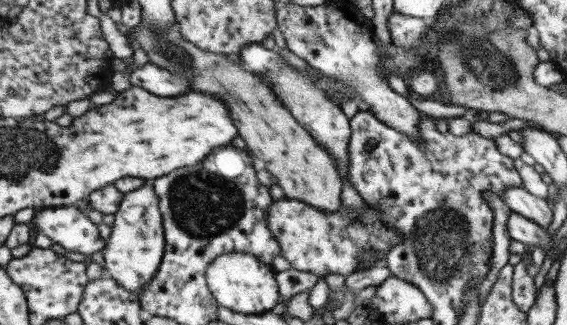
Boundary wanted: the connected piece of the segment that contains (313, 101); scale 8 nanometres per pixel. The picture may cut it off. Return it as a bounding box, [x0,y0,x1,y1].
[239,41,369,210]

